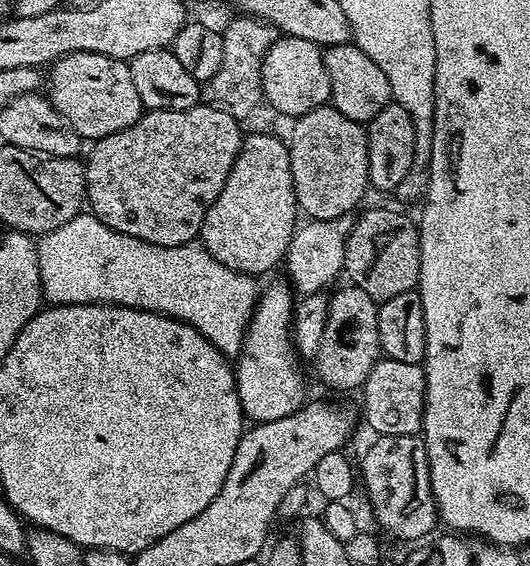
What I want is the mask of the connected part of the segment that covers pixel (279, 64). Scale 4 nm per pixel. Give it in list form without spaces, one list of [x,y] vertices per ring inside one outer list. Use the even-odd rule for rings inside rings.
[[[291,36],[277,37],[276,42],[266,52],[262,60],[262,82],[264,102],[272,105],[288,120],[302,117],[319,106],[329,105],[332,89],[330,88],[330,72],[326,72],[324,50],[310,40]]]

